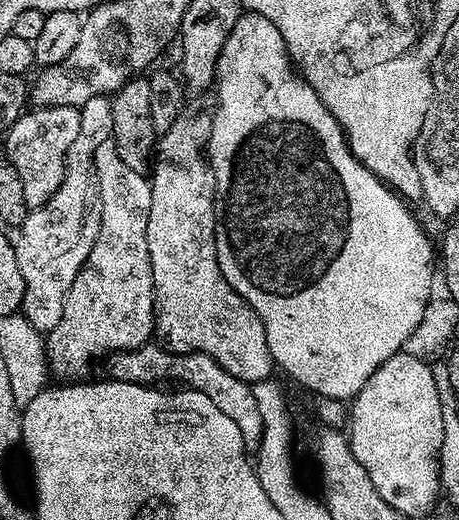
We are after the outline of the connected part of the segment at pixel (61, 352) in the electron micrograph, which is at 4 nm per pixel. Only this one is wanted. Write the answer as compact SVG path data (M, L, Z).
M114 140L103 141L101 147L95 152L95 174L99 180L99 194L103 199L101 207L101 231L97 231L97 239L93 243L93 251L89 251L89 259L81 267L77 279L73 279L73 287L69 287L69 295L65 295L65 311L61 311L61 323L53 327L51 333L46 334L47 364L50 372L59 376L59 379L83 379L88 376L91 364L100 357L106 358L113 353L120 353L126 349L139 349L142 345L152 340L155 328L155 288L153 287L153 271L151 270L151 256L149 255L149 243L147 242L147 228L149 227L149 207L151 206L151 183L144 174L138 173L117 155L117 147Z

